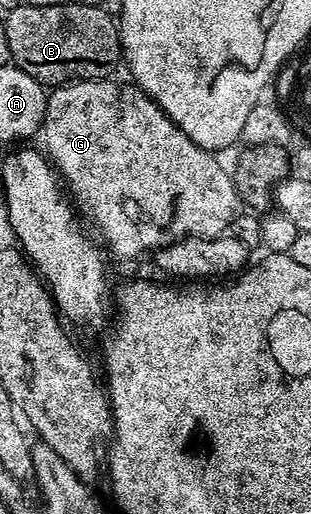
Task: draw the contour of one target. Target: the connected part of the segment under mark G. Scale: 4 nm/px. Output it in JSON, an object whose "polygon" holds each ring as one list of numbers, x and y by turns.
{"polygon":[[103,79,101,81,67,81,65,85,51,88,48,93,47,109,44,111,40,130,40,138,42,137,43,145,41,145,41,148,45,151,49,160,60,174,61,180,64,182,73,204,77,206,81,212,83,209,83,211,94,220,95,227,102,232,103,238,101,237,101,240,104,242,105,248,109,250,111,254,114,252,118,257,138,257,141,253,146,252,149,254,151,251,164,249,167,245,177,245,186,237,223,236,223,234,229,230,226,228,228,228,229,225,231,228,231,226,235,224,236,218,240,213,240,208,238,209,238,205,240,206,240,194,231,170,229,173,229,171,214,158,217,156,215,156,211,150,202,149,196,143,192,143,192,139,188,139,188,135,184,135,184,131,176,125,172,118,170,118,143,89,139,89,138,86,133,83,121,85,120,82,114,80,115,79]]}

